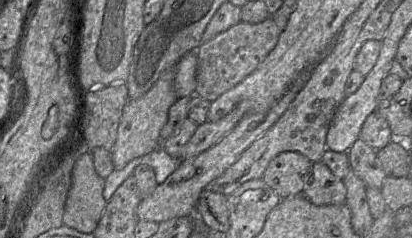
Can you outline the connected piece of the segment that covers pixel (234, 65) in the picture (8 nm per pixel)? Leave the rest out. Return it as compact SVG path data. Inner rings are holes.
M271 17L259 23L240 21L197 49L198 68L195 95L214 101L241 82L264 61L275 48L282 30Z

